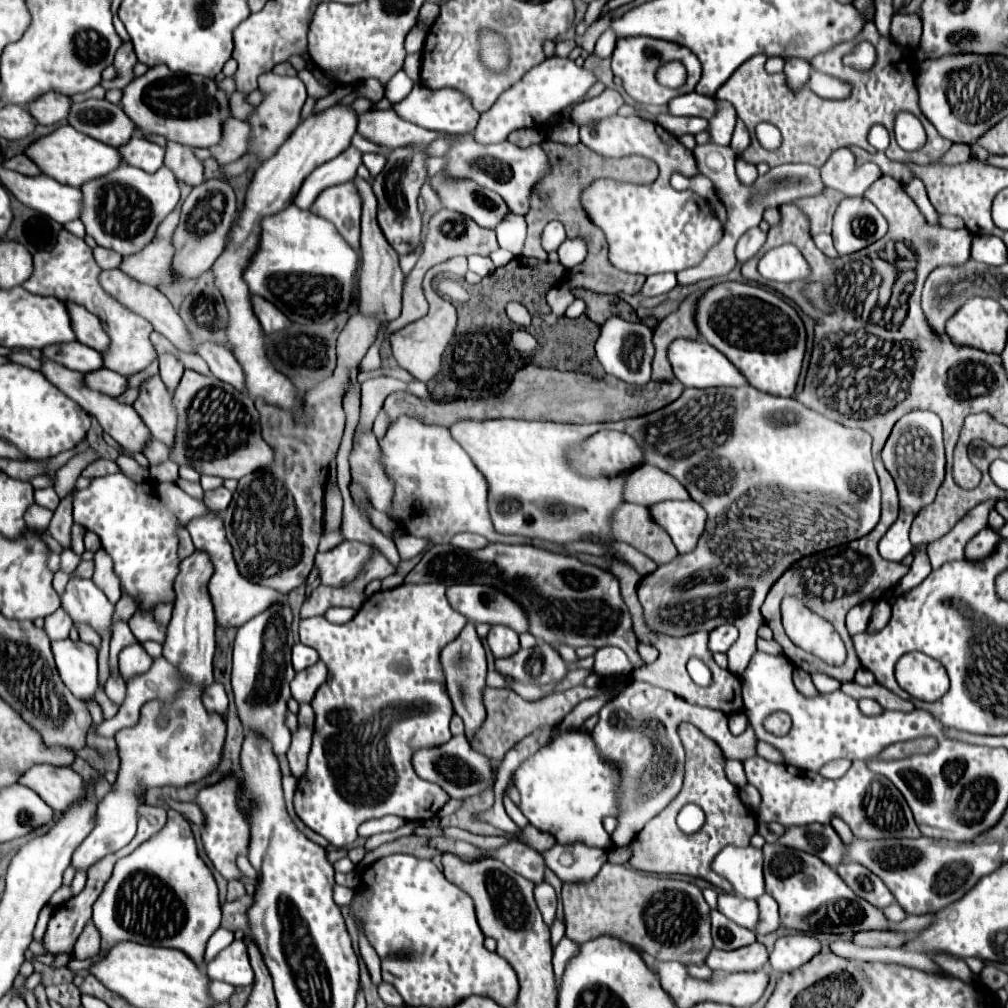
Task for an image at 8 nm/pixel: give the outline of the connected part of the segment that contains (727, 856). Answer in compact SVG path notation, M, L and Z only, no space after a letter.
M727 845L715 855L711 869L725 877L735 893L745 899L759 899L765 893L761 849Z

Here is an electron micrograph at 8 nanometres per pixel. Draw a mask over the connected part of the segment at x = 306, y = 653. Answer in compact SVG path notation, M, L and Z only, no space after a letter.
M301 643L293 645L293 667L295 667L295 671L303 671L303 669L315 665L317 661L319 661L319 655L315 649L301 645Z

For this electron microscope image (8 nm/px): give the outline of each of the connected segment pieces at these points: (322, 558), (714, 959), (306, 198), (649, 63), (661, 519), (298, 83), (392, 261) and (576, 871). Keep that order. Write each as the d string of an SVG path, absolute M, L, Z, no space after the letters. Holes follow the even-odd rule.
M343 541L339 547L317 553L315 567L319 569L319 577L323 585L339 587L349 585L359 575L359 569L371 559L371 547L357 541Z
M751 943L749 947L743 949L735 949L735 951L719 951L713 949L711 955L707 957L707 965L715 971L725 971L725 973L733 973L733 971L759 971L763 967L767 967L769 963L769 953L765 949L765 945L761 943Z
M353 145L349 149L345 149L341 155L337 155L335 159L323 163L321 167L317 167L301 185L297 197L293 199L293 203L299 207L299 209L309 209L311 203L315 201L315 197L327 189L327 187L333 187L333 185L339 185L339 183L347 183L355 177L357 173L357 167L363 163L361 161L363 153L359 149L355 149Z
M639 35L639 37L621 37L617 41L617 47L615 47L611 59L613 59L611 67L613 67L615 77L619 77L623 81L625 91L641 105L665 105L677 95L691 93L695 89L695 85L699 83L699 79L701 79L699 59L687 47L671 43L671 41L663 41L663 39L653 39L653 37L643 37L643 35ZM673 59L681 61L687 67L687 83L679 89L667 89L667 87L659 85L657 79L655 79L657 67L667 63L667 61L673 61Z
M663 501L649 507L651 517L661 525L673 539L679 553L689 553L695 549L699 537L703 535L707 513L695 501Z
M265 73L261 77L259 89L263 93L263 105L257 105L253 109L255 115L247 117L247 123L251 125L247 153L255 155L253 169L257 169L263 161L267 161L267 157L273 157L277 153L279 145L283 145L283 141L287 141L287 137L295 131L295 127L301 121L301 107L307 99L305 85L299 77L283 77L283 75L275 75L275 73Z
M355 177L355 185L363 197L363 215L361 215L361 257L363 257L363 271L361 271L361 305L359 311L365 315L375 315L383 321L395 319L401 313L401 285L403 285L403 273L399 267L399 255L387 239L383 237L379 225L377 225L377 199L373 195L371 183L367 183L361 177Z
M583 843L575 845L555 845L553 849L543 853L545 865L563 881L563 883L575 883L575 881L589 881L595 877L601 869L601 865L607 861L607 851L593 849Z

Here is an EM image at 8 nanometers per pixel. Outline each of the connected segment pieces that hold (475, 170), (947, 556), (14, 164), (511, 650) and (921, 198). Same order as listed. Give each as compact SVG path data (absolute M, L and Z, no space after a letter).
M467 133L447 153L445 169L447 169L447 173L451 173L451 177L469 177L469 179L477 181L479 185L489 187L491 191L495 191L497 195L503 197L503 201L507 203L511 213L525 215L529 211L529 193L531 193L533 185L547 173L549 159L539 145L531 145L525 149L521 149L509 141L501 141L501 143L493 143L493 145L479 145L473 141L473 135Z
M985 501L973 509L965 519L961 519L947 535L943 535L939 541L928 544L927 554L931 559L931 567L937 569L939 565L947 561L965 559L965 545L967 541L979 533L983 527L987 527L987 515L989 509L995 505L995 501Z
M15 155L15 157L11 157L11 159L3 161L3 167L11 169L11 171L17 171L17 173L23 173L23 175L31 175L31 177L41 173L39 167L27 155Z
M493 625L489 635L487 635L487 643L489 649L493 653L495 659L499 657L511 657L519 651L519 637L513 629L505 627L505 625Z
M913 177L909 179L909 183L905 183L905 191L913 197L913 201L917 203L917 207L925 213L925 219L931 223L931 225L937 225L937 211L935 207L931 205L929 197L927 197L927 191L925 191L925 185L921 179Z

